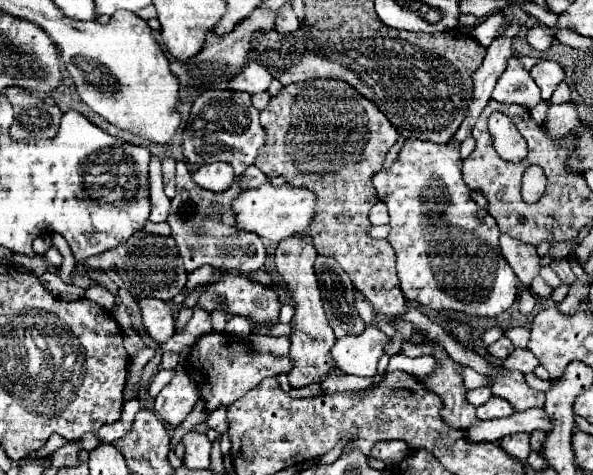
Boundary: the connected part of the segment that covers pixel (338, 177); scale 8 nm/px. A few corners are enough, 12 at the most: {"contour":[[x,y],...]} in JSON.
{"contour":[[354,86],[280,88],[254,166],[318,196],[296,236],[386,318],[406,300],[366,234],[396,128]]}

